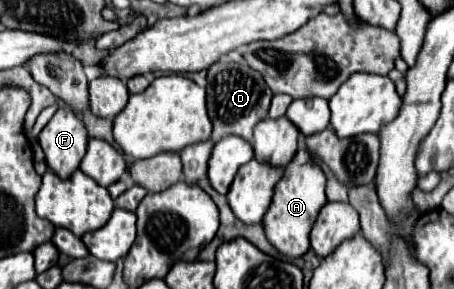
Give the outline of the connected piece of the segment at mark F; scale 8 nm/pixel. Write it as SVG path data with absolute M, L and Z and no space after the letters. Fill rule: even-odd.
M58 108L38 134L38 142L44 150L48 168L60 178L68 178L86 154L88 130L70 108Z

